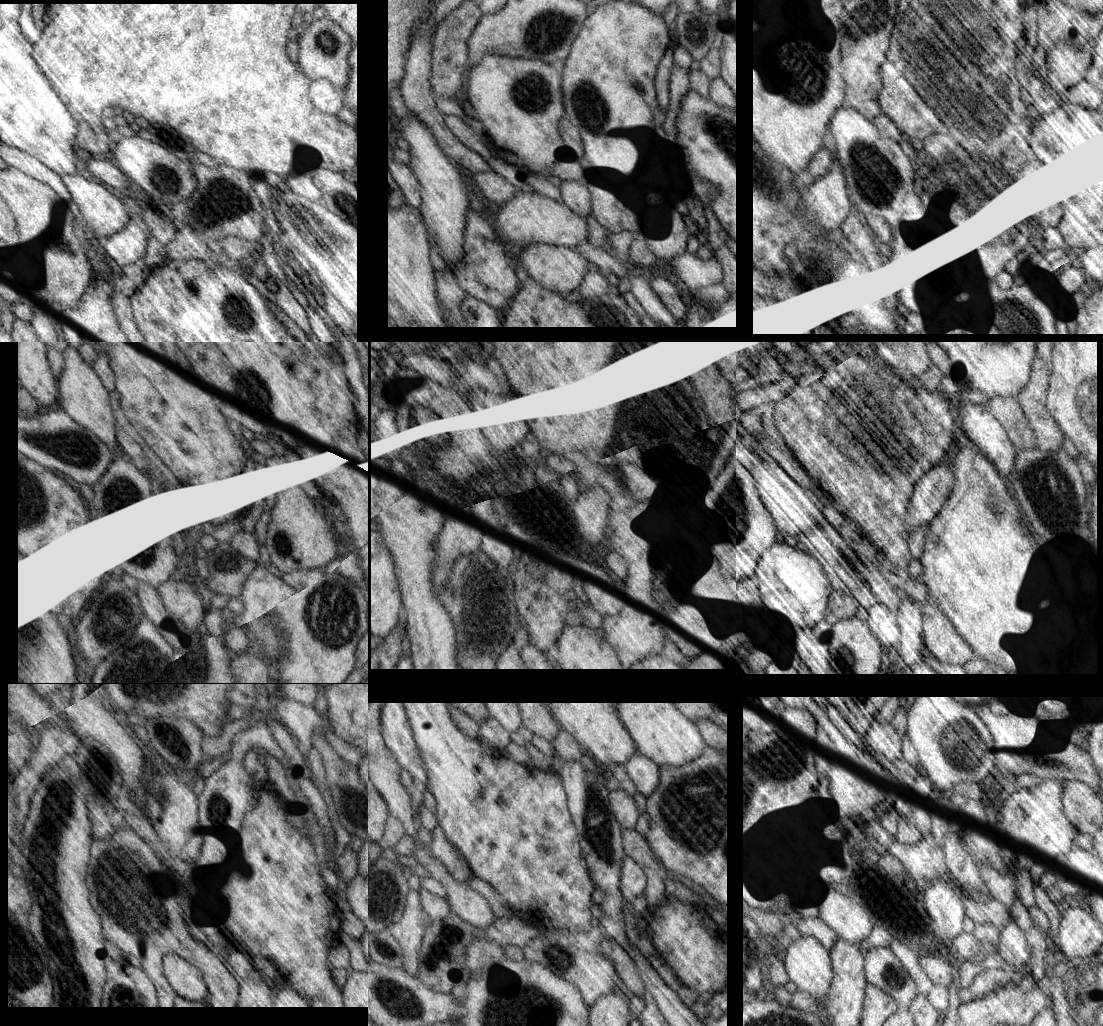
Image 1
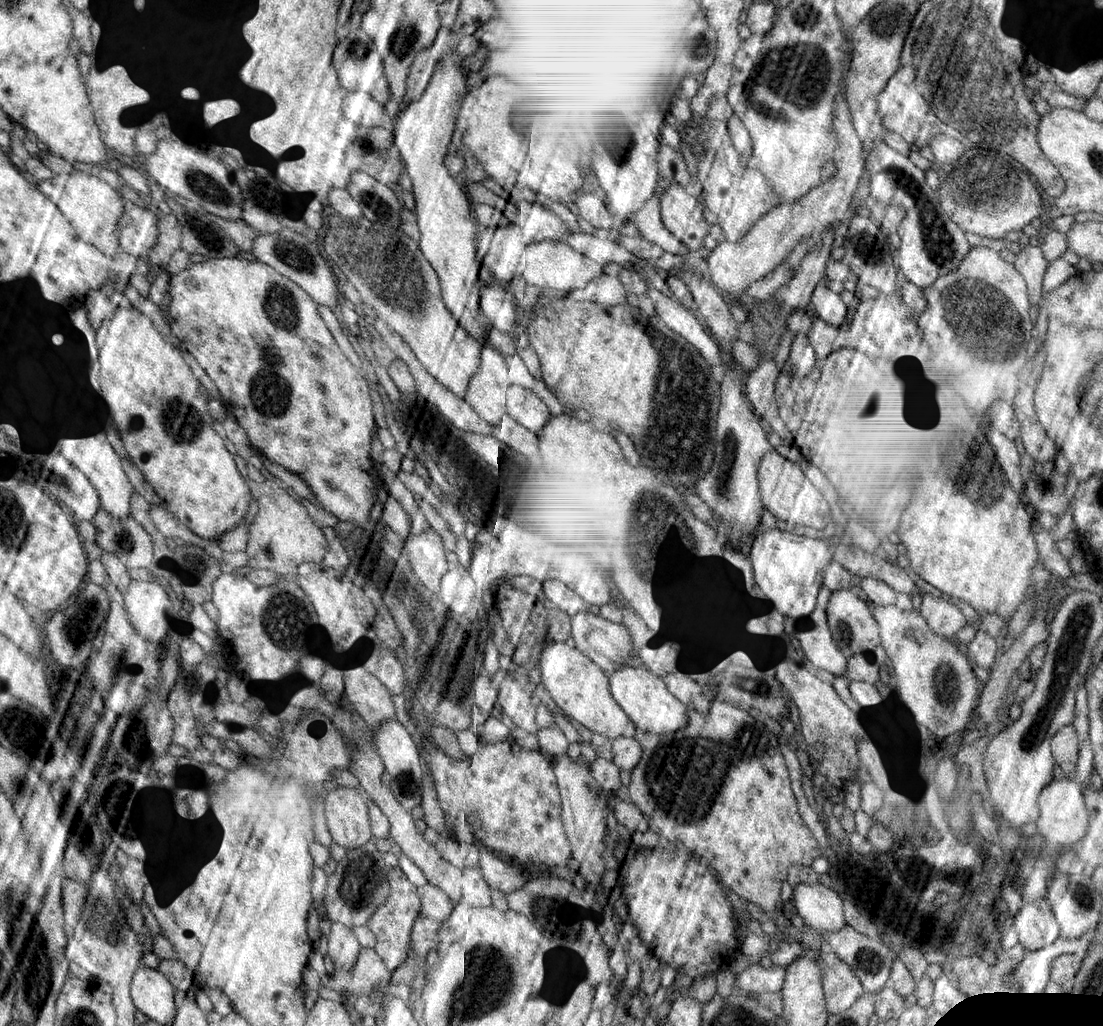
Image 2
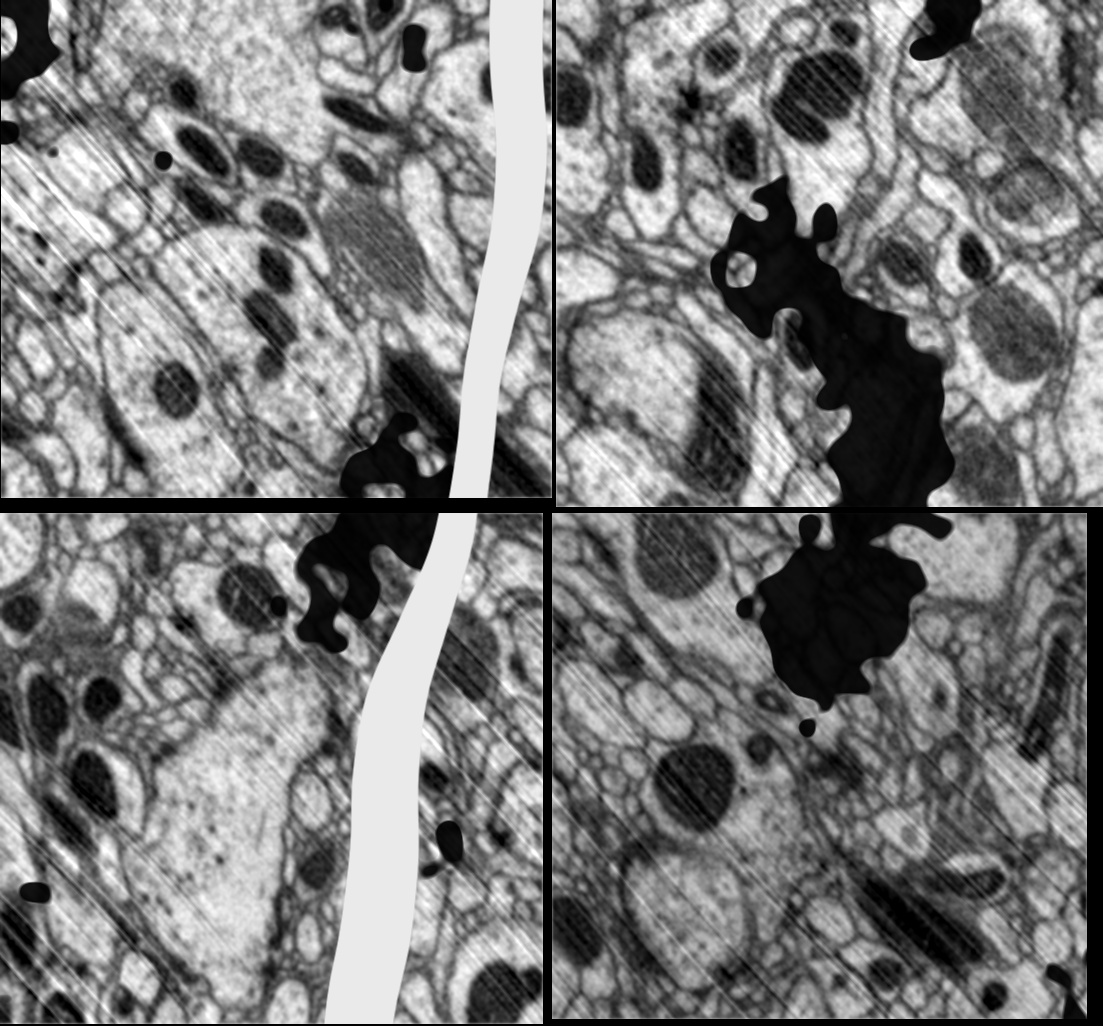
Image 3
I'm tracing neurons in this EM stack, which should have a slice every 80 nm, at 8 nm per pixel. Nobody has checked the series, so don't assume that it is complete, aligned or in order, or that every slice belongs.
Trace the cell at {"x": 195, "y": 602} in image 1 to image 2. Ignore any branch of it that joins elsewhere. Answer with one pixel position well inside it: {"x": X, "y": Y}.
{"x": 151, "y": 610}

